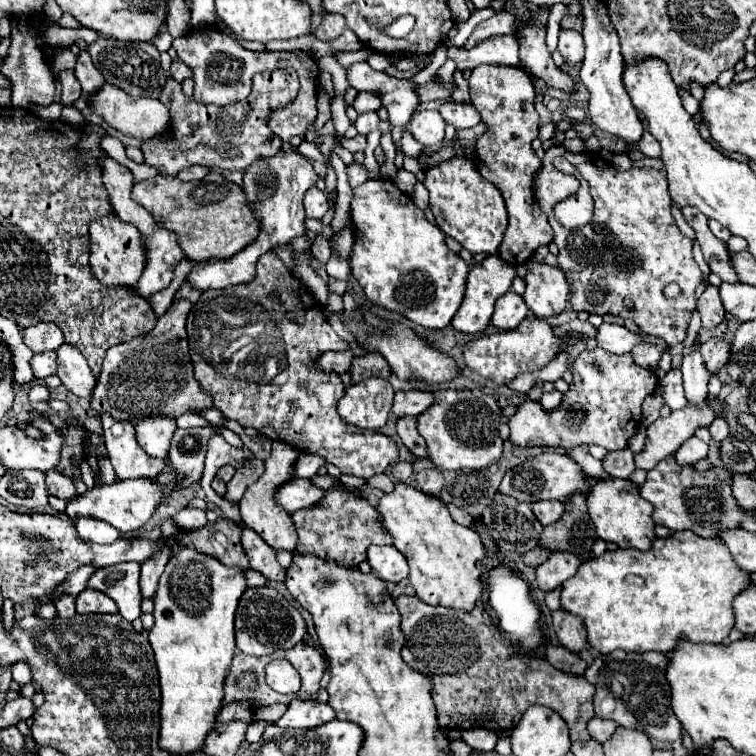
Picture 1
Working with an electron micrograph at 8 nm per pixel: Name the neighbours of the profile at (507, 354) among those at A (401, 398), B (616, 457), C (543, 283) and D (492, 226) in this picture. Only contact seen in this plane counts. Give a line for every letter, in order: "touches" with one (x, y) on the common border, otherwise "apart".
A: apart
B: apart
C: touches (537, 316)
D: apart

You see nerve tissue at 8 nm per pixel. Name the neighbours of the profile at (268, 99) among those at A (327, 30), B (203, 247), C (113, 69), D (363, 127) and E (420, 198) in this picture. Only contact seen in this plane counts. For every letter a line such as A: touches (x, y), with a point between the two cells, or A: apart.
A: apart
B: touches (168, 175)
C: touches (162, 87)
D: apart
E: apart

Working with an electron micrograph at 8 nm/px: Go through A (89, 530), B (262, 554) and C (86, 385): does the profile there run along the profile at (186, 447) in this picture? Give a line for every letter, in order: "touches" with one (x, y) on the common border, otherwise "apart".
A: apart
B: apart
C: apart

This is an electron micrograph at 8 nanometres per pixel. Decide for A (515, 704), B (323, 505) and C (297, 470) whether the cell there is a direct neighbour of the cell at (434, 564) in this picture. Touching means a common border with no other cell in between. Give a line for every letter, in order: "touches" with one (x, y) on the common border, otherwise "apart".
A: touches (443, 605)
B: touches (383, 526)
C: apart

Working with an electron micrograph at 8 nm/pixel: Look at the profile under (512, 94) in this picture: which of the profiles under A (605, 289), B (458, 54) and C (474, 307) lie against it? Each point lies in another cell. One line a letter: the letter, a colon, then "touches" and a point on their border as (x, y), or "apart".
A: touches (536, 199)
B: touches (496, 64)
C: touches (506, 261)

